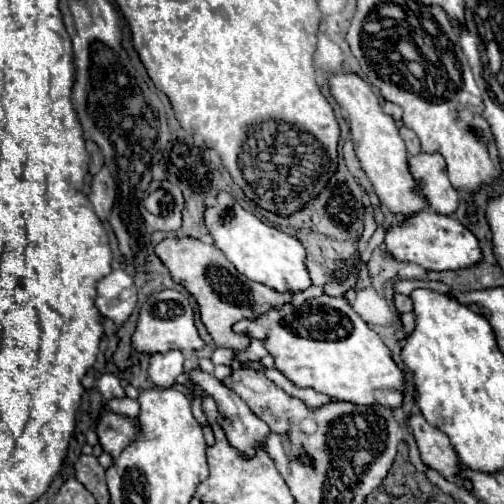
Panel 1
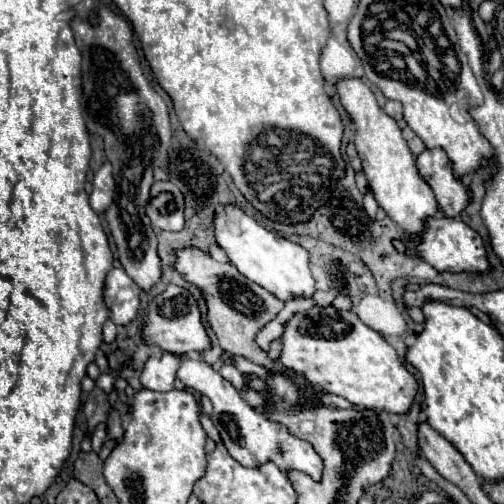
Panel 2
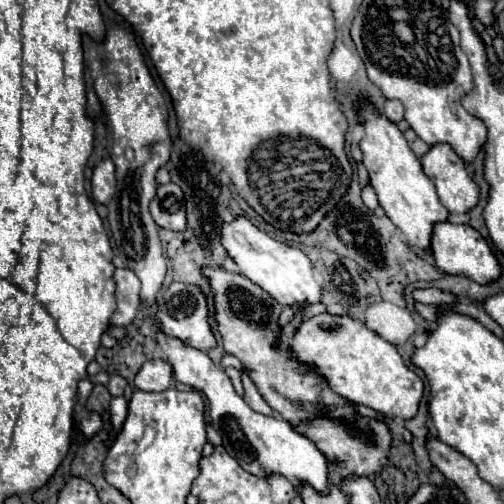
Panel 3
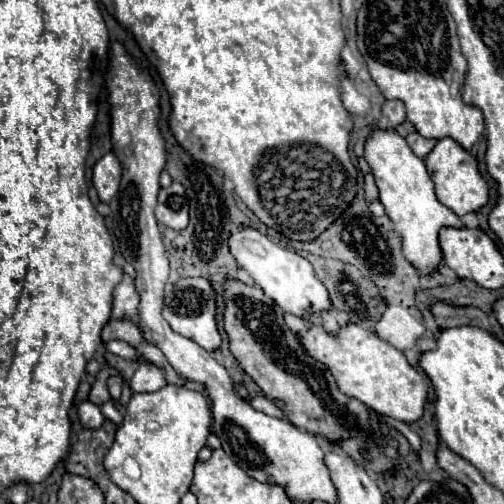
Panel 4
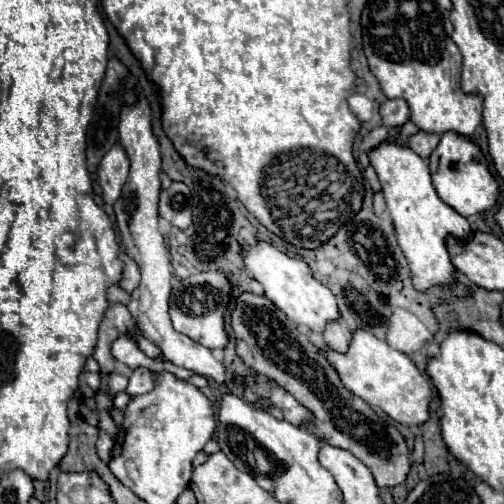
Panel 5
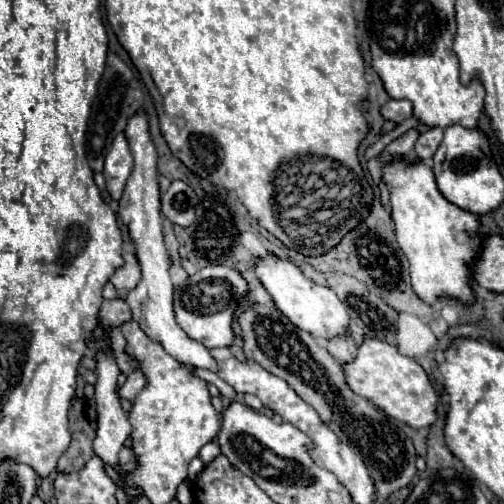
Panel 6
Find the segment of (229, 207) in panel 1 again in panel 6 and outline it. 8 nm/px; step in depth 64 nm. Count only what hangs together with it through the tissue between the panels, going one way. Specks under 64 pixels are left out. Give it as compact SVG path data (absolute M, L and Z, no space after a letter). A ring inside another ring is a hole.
M266 254L266 256L260 256L254 260L254 272L256 272L258 280L262 282L262 286L268 290L268 294L272 296L276 308L292 324L298 326L298 336L306 336L306 346L310 346L312 342L314 342L314 346L316 344L322 346L320 342L324 339L313 336L332 338L332 336L348 330L348 314L346 314L344 304L338 300L338 296L330 288L318 286L310 278L306 278L304 272L294 262L280 258L276 254Z

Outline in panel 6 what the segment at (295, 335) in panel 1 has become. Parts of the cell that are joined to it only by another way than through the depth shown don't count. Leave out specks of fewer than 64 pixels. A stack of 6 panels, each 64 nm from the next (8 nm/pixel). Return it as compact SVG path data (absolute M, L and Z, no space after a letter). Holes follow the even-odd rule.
M364 338L364 342L358 346L356 358L352 362L346 362L342 368L346 374L348 386L356 394L370 400L376 408L384 410L388 416L416 430L428 428L430 424L436 422L438 396L426 372L412 358L400 354L392 344L386 344L378 338Z

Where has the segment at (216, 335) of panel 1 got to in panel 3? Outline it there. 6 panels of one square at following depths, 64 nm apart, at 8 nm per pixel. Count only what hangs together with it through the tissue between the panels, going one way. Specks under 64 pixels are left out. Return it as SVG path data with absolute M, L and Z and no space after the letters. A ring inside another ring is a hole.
M202 266L202 276L208 280L214 292L214 310L216 310L216 324L222 336L224 350L236 356L244 366L250 368L250 378L254 380L262 398L276 410L284 420L296 424L300 420L308 420L316 414L326 414L332 418L354 420L354 410L348 406L348 400L336 396L326 380L320 380L312 368L292 360L288 348L272 348L278 340L276 322L282 312L282 304L278 304L268 292L260 286L252 284L246 276L230 272L220 266Z

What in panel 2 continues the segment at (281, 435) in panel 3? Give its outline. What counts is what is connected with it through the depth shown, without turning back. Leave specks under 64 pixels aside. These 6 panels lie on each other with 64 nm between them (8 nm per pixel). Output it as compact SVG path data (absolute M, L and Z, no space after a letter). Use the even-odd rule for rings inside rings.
M184 358L182 364L180 364L178 378L188 388L198 390L200 394L210 398L210 402L214 406L214 412L212 412L214 426L218 428L218 432L222 436L222 442L228 448L228 452L232 454L232 458L238 460L242 466L252 468L256 464L272 460L282 472L292 468L292 470L300 470L300 472L310 474L314 480L320 480L322 460L314 452L314 448L308 442L300 440L300 438L294 438L284 426L280 426L276 422L270 422L260 412L256 412L230 382L226 382L216 370L212 370L210 364L202 362L202 360Z

